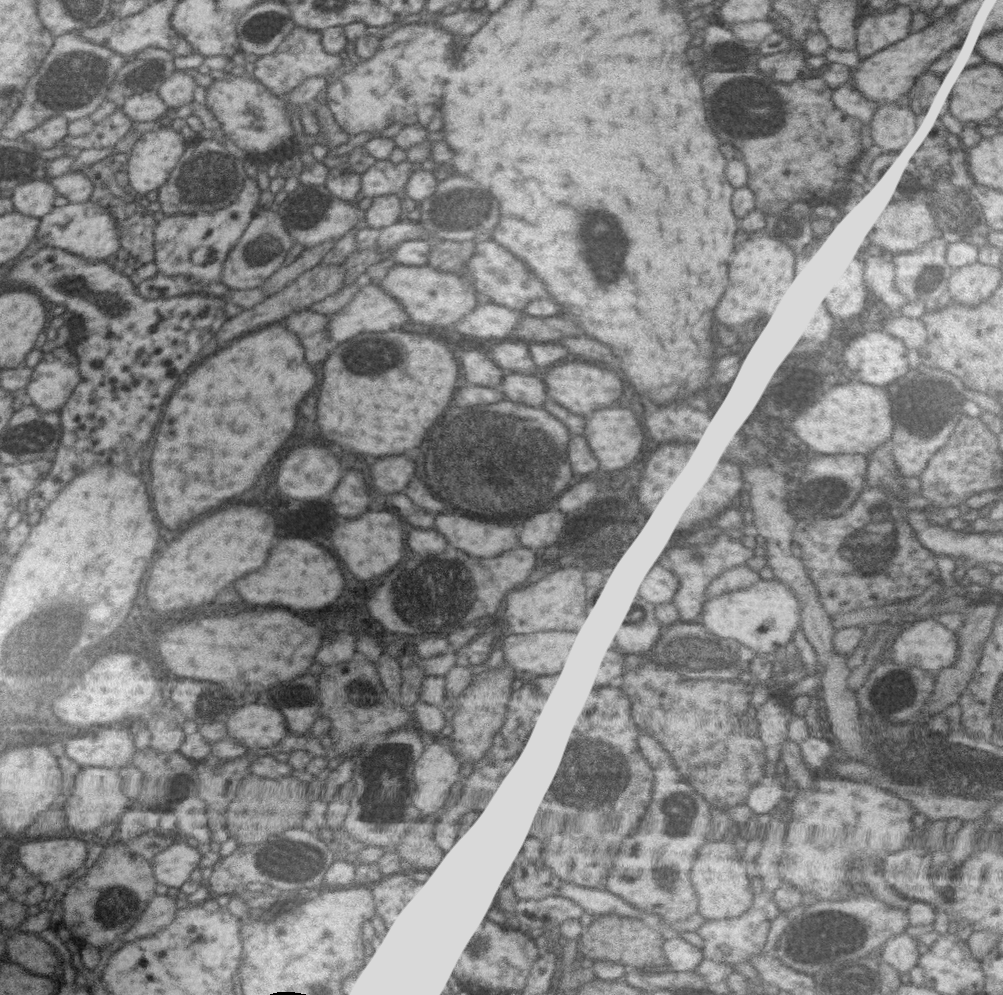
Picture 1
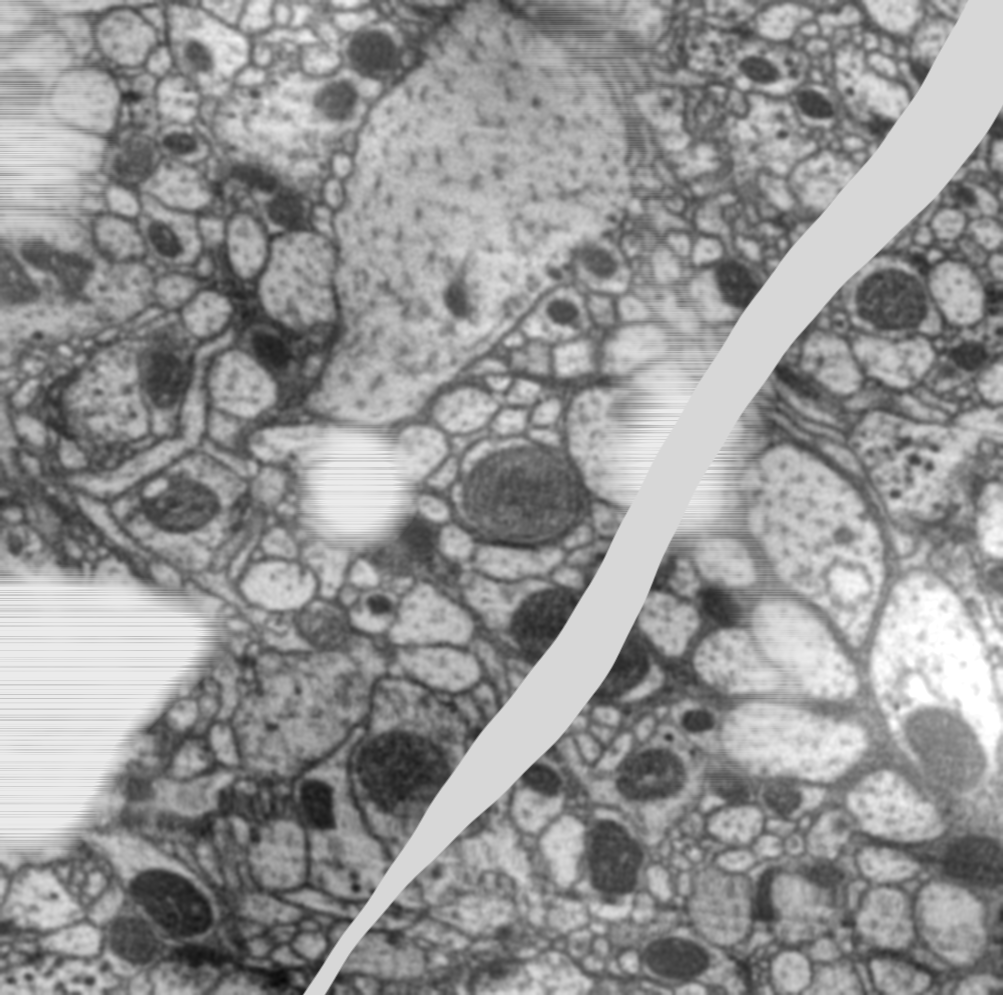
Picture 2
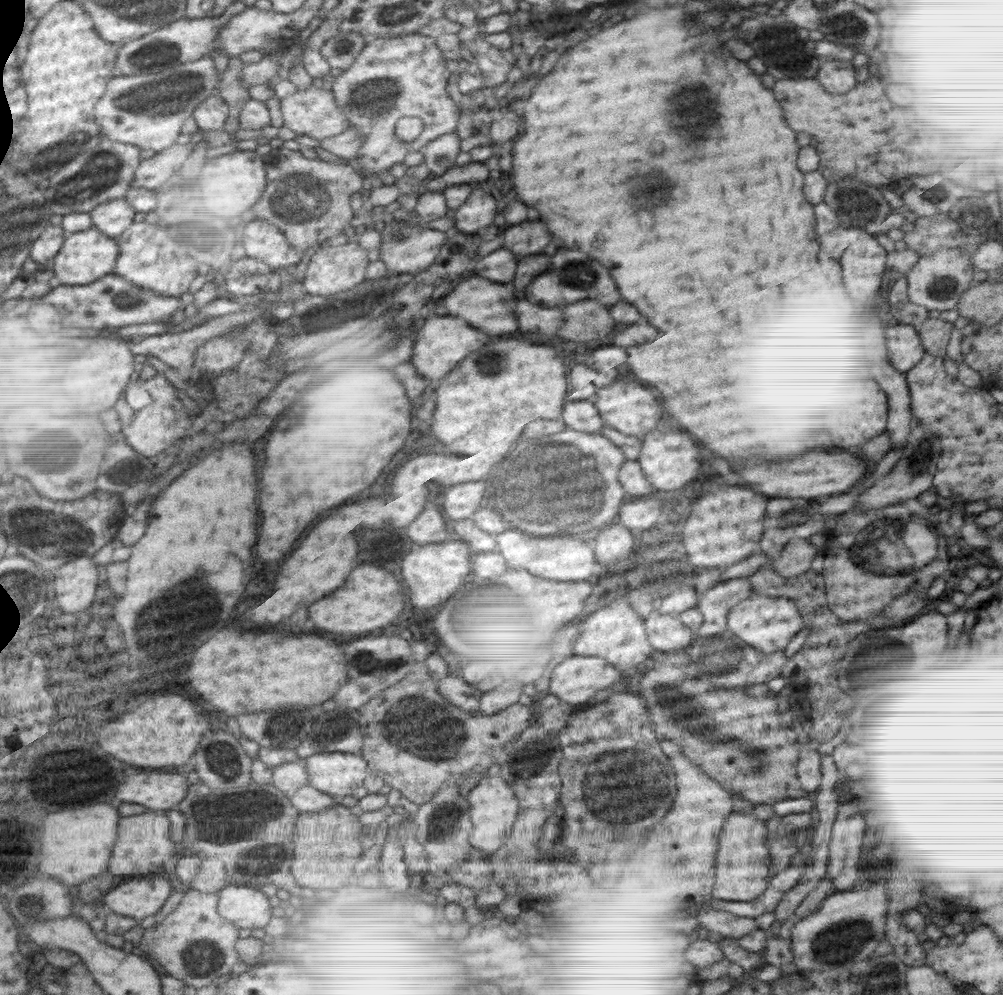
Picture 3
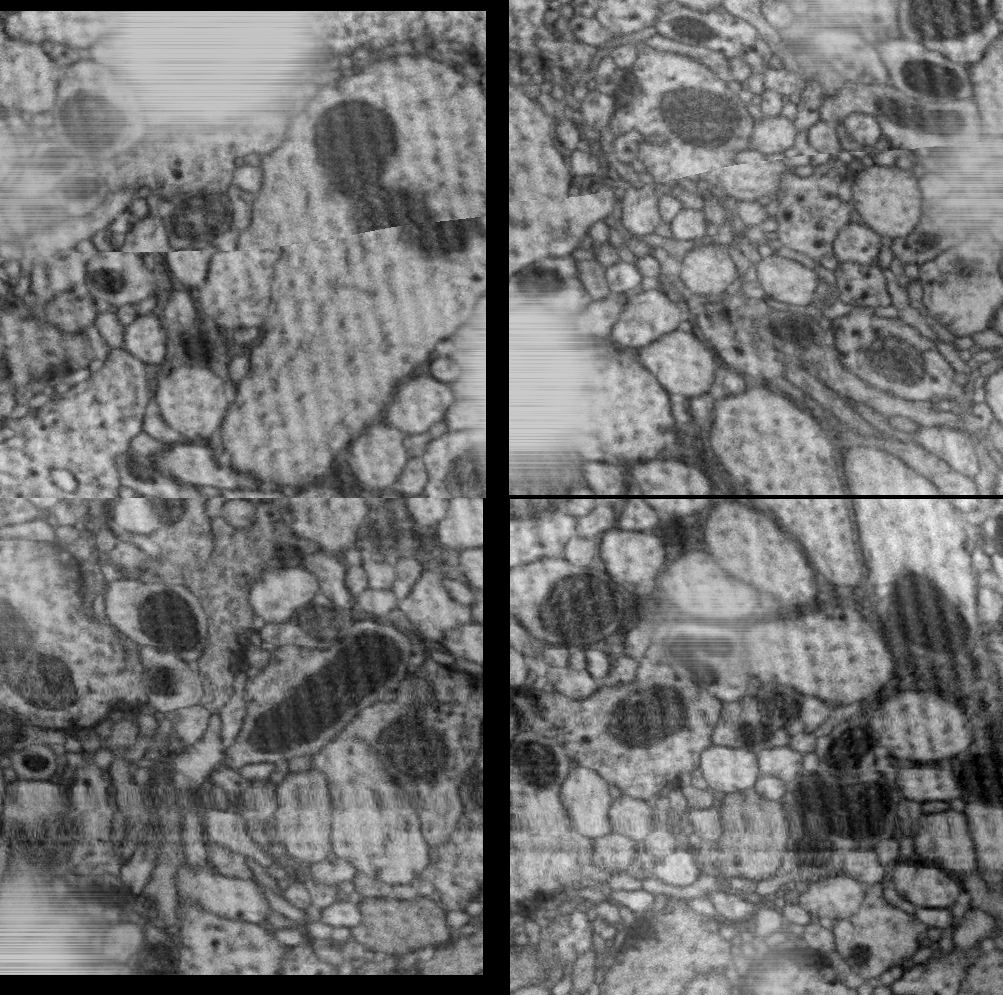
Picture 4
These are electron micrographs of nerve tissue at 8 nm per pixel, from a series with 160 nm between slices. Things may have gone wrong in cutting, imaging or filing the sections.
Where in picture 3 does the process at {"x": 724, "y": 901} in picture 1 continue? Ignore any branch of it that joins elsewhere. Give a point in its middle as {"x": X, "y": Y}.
{"x": 740, "y": 860}

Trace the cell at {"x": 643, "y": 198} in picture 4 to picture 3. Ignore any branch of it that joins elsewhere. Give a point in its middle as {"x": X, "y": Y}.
{"x": 480, "y": 209}

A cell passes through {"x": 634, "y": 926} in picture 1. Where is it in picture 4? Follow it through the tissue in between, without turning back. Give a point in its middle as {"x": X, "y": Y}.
{"x": 394, "y": 927}

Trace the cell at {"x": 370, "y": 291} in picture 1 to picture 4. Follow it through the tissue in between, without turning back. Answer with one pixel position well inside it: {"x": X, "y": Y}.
{"x": 679, "y": 362}

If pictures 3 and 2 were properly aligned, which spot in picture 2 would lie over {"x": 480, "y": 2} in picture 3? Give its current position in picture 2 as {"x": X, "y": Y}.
{"x": 693, "y": 49}

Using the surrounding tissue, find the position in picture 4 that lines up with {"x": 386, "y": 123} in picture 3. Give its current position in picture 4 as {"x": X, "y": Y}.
{"x": 683, "y": 138}

